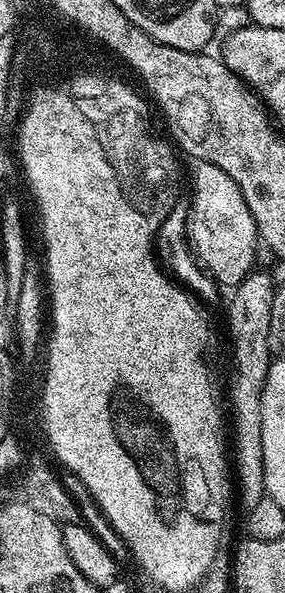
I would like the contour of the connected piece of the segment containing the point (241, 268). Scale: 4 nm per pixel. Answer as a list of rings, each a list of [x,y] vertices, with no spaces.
[[[198,162],[194,166],[195,174],[191,177],[191,193],[189,192],[190,209],[187,221],[187,239],[199,264],[205,273],[224,290],[233,291],[256,268],[255,245],[259,241],[259,232],[255,230],[255,220],[233,179],[221,171],[221,167],[213,167],[213,163]]]

